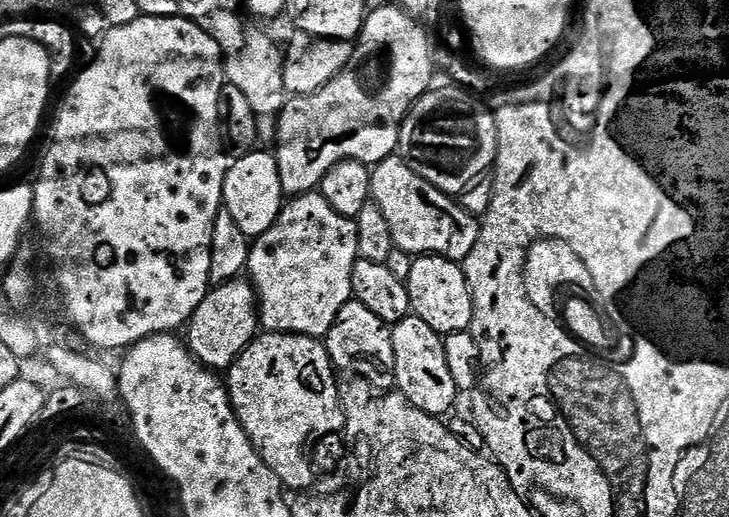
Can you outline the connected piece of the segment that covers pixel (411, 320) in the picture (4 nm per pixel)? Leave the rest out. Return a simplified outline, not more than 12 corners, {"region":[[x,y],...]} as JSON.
{"region":[[415,316],[392,328],[395,385],[441,417],[459,397],[443,337]]}

